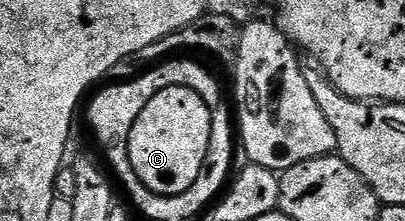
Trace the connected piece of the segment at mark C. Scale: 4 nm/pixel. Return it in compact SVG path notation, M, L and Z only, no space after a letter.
M170 86L155 94L147 103L130 131L129 158L134 174L138 174L151 192L178 196L190 190L213 147L212 116L213 109L208 108L206 102L186 86Z

